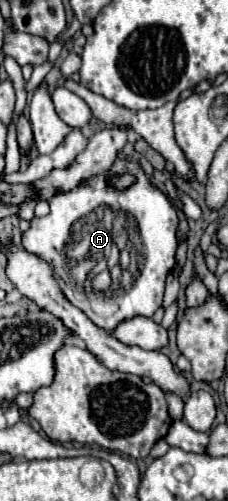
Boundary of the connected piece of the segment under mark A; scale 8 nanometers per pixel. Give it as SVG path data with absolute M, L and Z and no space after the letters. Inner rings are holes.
M118 159L108 173L100 173L88 179L84 187L50 199L50 213L46 217L34 217L30 223L30 229L22 235L22 247L30 253L38 253L38 257L54 269L54 277L66 299L82 309L98 327L112 331L122 321L136 315L152 317L162 305L164 281L174 267L174 253L178 247L178 213L172 201L150 183L136 161ZM122 173L134 173L136 183L118 193L106 185L106 177Z

